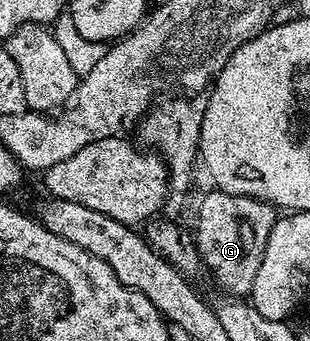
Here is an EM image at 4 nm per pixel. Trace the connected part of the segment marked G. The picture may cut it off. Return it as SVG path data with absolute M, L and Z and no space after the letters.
M212 189L201 201L196 211L194 242L203 266L212 270L212 279L228 294L225 296L251 296L254 277L258 277L266 253L266 241L277 218L277 208L271 203L263 203L254 197L231 195L219 189Z

